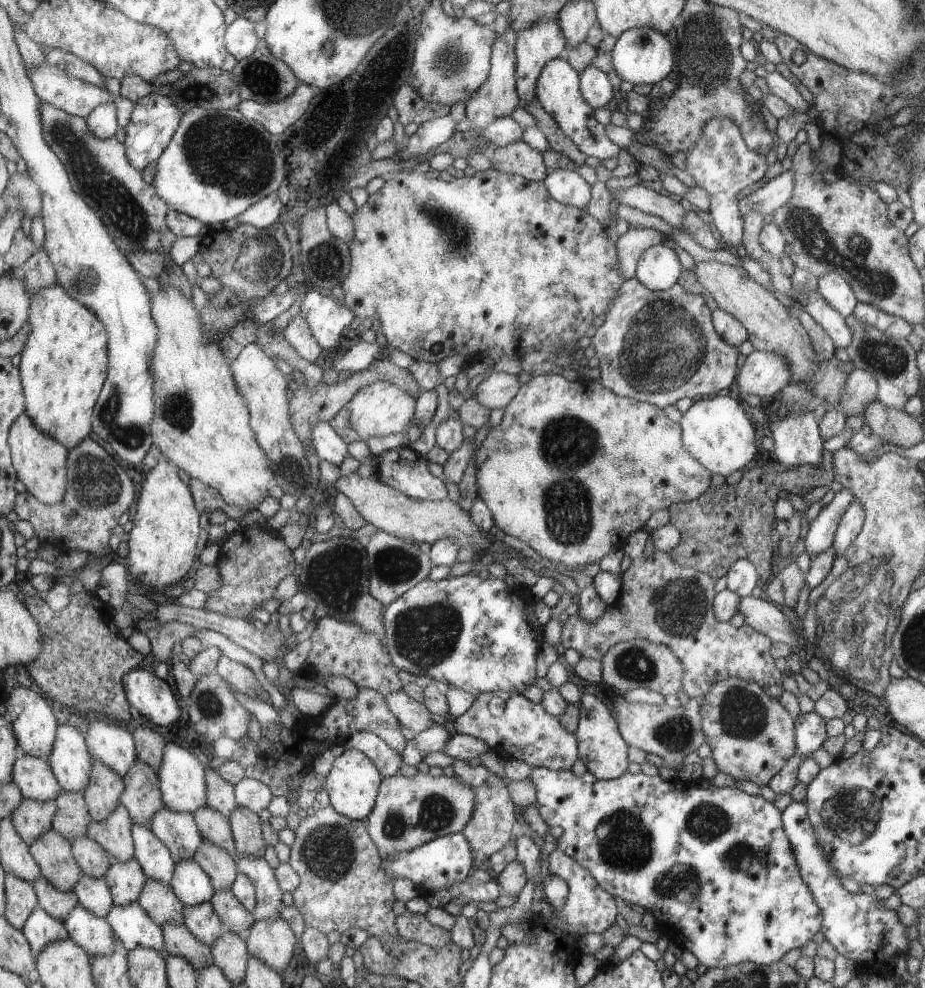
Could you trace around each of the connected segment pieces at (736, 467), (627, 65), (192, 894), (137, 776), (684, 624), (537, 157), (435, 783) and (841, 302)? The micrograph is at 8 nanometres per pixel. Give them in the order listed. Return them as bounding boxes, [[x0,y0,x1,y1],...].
[[679,392,756,477],[611,27,675,85],[169,859,214,906],[121,760,165,828],[560,530,782,702],[489,141,548,182],[365,772,476,861],[817,271,859,317]]

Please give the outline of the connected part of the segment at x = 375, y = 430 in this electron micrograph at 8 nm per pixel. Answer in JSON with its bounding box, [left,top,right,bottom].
[345,380,417,441]

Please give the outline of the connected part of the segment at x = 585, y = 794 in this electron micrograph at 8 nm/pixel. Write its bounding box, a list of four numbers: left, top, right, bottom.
[527,767,824,969]

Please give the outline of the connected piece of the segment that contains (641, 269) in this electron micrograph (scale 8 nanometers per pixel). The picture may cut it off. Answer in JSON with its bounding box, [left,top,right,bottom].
[637,243,684,291]

